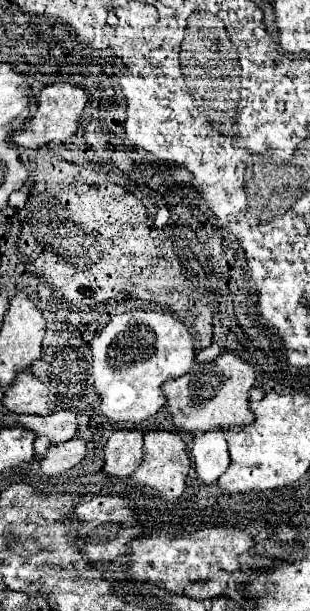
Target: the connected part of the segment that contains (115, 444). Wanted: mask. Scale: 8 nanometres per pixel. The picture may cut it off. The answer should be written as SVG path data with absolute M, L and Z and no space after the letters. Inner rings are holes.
M115 431L103 447L103 473L109 477L129 477L143 459L143 435L139 431Z

